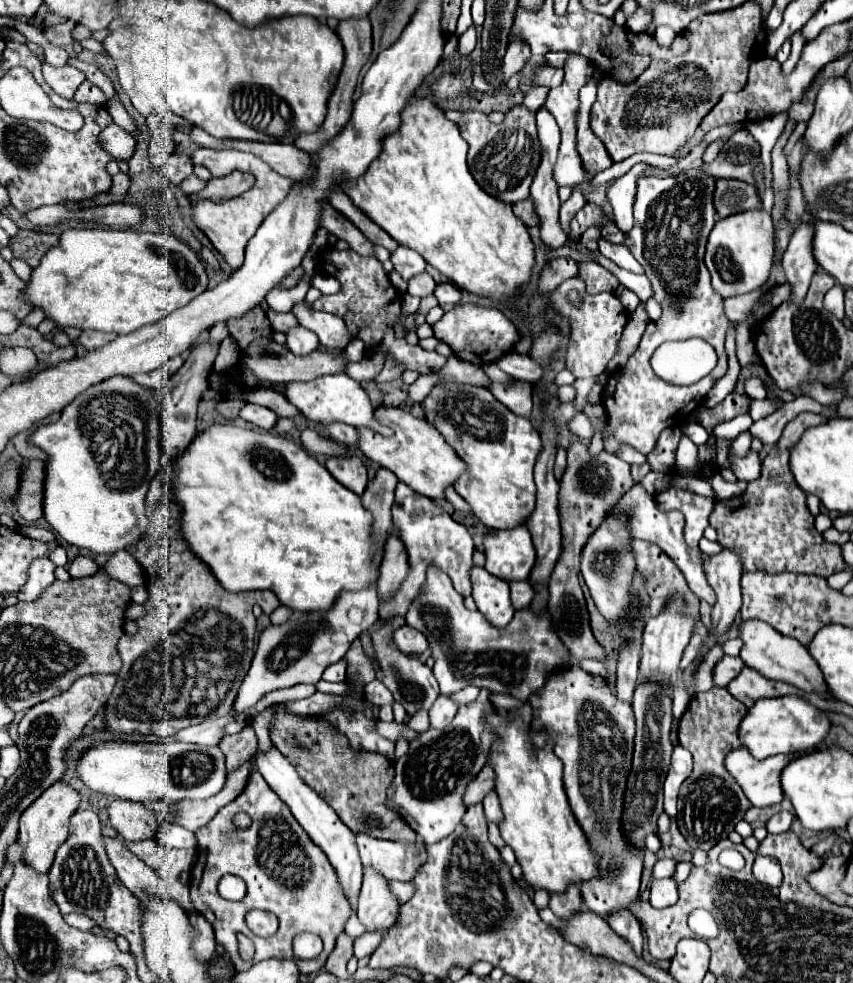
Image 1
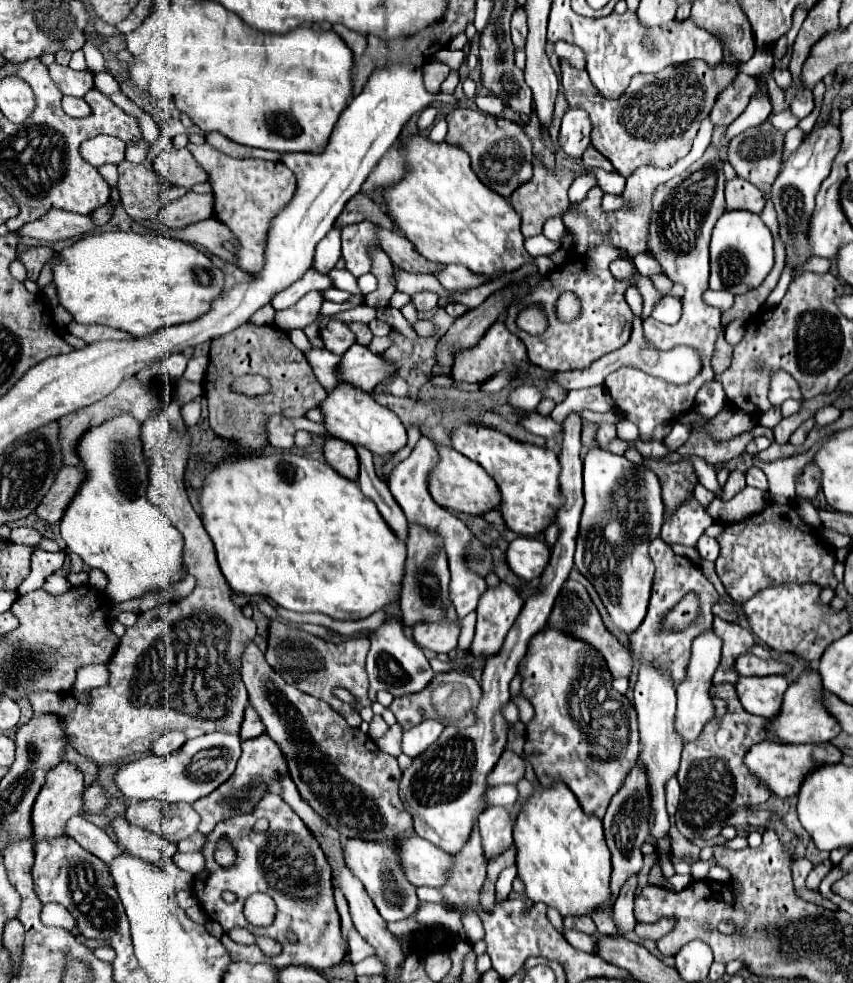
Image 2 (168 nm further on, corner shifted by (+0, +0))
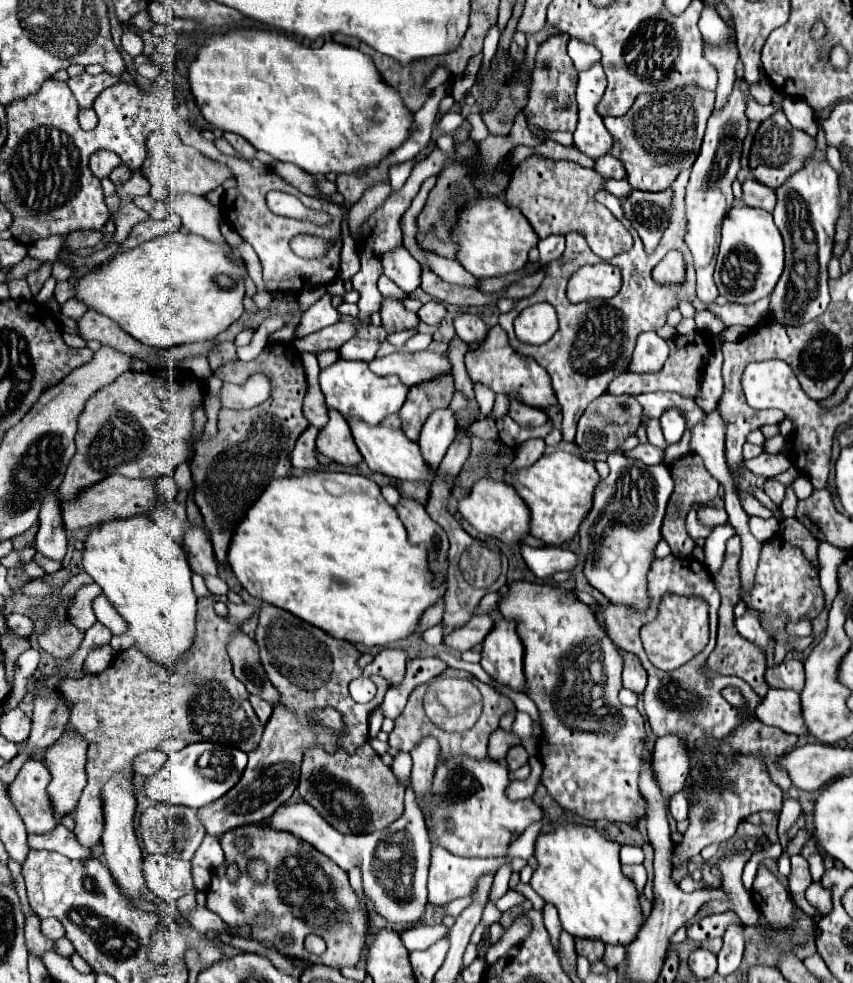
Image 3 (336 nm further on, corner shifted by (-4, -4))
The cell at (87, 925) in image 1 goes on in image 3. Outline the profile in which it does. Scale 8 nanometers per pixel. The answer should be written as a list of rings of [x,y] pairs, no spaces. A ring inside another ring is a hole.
[[[43,919],[41,929],[43,929],[43,933],[45,933],[49,939],[55,939],[55,941],[57,941],[59,937],[63,937],[63,935],[65,935],[63,925],[61,925],[57,919]]]

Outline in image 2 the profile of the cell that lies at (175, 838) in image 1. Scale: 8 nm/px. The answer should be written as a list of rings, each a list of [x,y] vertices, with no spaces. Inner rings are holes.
[[[195,833],[193,837],[183,839],[183,843],[179,843],[177,847],[181,853],[197,853],[197,851],[203,851],[203,845],[205,845],[205,835]]]

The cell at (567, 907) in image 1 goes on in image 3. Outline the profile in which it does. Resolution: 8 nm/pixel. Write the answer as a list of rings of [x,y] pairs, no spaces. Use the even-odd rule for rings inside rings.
[[[575,939],[575,949],[579,955],[585,955],[589,963],[597,963],[603,957],[605,943],[599,943],[599,939]]]

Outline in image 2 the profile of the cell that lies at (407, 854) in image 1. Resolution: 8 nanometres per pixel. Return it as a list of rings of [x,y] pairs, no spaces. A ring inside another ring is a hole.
[[[409,835],[399,841],[399,859],[407,879],[415,887],[443,887],[453,867],[453,855],[441,851],[419,835]]]

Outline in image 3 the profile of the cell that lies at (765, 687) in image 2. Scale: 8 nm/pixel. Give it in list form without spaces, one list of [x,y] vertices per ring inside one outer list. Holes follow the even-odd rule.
[[[769,689],[761,699],[759,707],[755,707],[755,715],[765,725],[773,725],[793,735],[807,735],[801,717],[799,693],[791,689]]]

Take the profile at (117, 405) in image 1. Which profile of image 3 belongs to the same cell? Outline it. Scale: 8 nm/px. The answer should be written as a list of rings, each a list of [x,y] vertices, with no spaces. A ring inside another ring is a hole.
[[[149,513],[111,519],[91,527],[85,537],[83,567],[129,623],[127,633],[111,639],[115,651],[135,645],[153,661],[169,667],[191,647],[197,611],[197,595],[191,587],[193,573],[183,547],[175,543]]]

